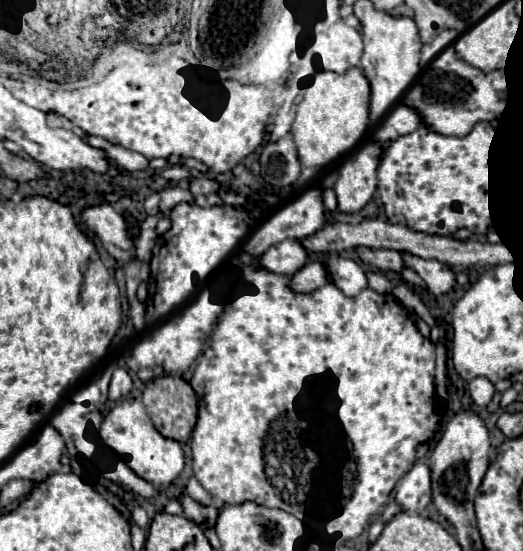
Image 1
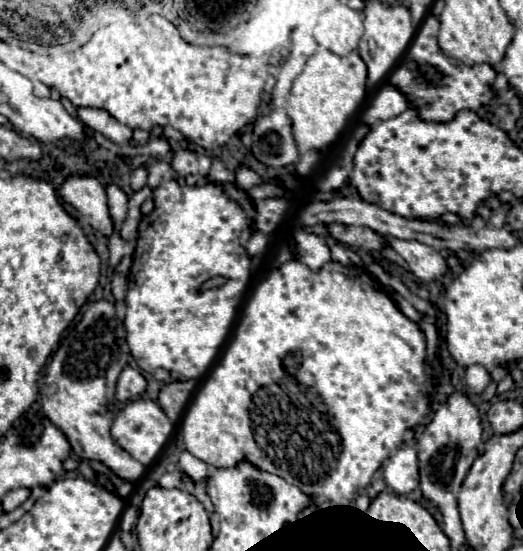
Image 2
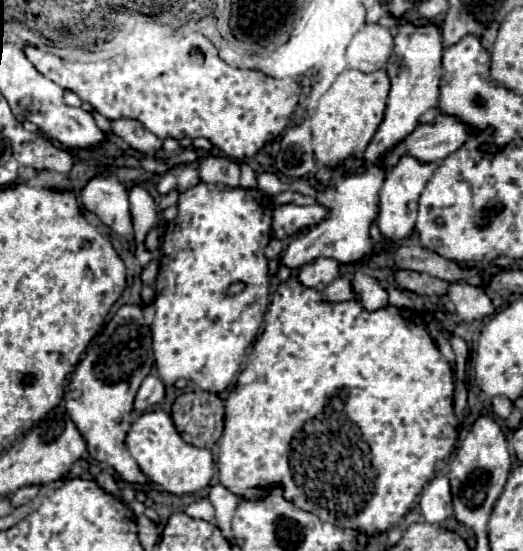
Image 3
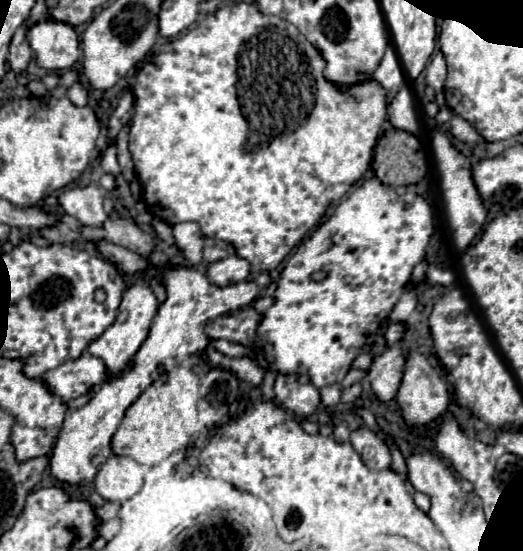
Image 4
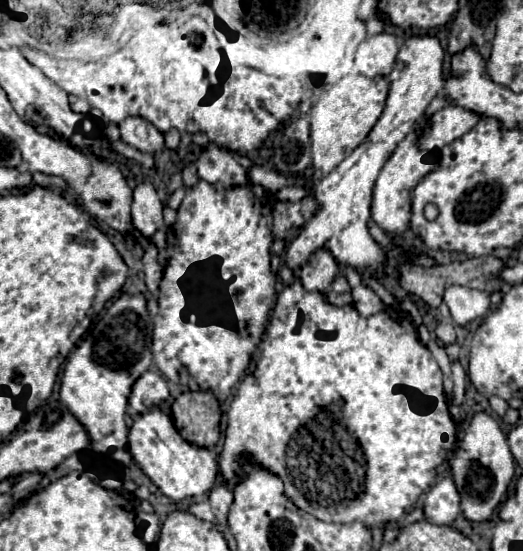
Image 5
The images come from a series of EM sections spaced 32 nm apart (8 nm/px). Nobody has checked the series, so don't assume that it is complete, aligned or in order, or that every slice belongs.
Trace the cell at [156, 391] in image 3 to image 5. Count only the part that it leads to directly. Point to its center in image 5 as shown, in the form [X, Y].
[151, 390]

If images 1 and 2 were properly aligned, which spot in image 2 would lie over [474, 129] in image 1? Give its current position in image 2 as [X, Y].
[457, 119]

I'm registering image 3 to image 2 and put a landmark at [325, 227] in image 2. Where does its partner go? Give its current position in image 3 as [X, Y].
[387, 272]

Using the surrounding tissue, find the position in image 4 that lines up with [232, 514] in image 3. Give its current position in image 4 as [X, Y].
[382, 57]

